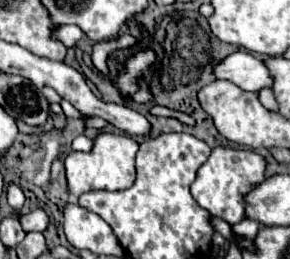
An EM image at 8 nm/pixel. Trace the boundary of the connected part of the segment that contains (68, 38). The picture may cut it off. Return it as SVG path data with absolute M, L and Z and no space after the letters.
M54 25L54 27L52 27L52 37L54 37L56 41L60 41L60 43L62 43L64 47L68 47L68 49L74 47L82 35L84 35L84 33L82 33L82 29L80 29L78 25L62 25L62 27Z

